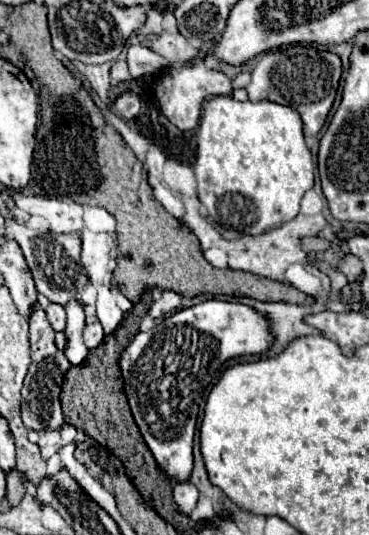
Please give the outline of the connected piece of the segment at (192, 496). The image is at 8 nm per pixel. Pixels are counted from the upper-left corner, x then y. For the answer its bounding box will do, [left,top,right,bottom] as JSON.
[173,480,199,514]

